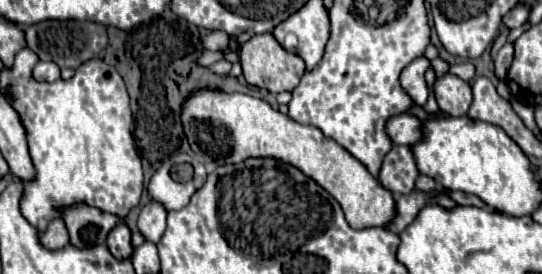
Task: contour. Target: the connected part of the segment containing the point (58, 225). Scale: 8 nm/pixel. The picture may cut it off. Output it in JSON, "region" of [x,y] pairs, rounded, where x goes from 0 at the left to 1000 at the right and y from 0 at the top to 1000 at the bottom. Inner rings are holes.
{"region":[[[105,799],[90,821],[90,836],[76,858],[76,894],[83,909],[94,909],[94,916],[105,916],[105,909],[116,909],[120,894],[127,887],[127,850],[120,836],[120,814],[116,799]]]}

